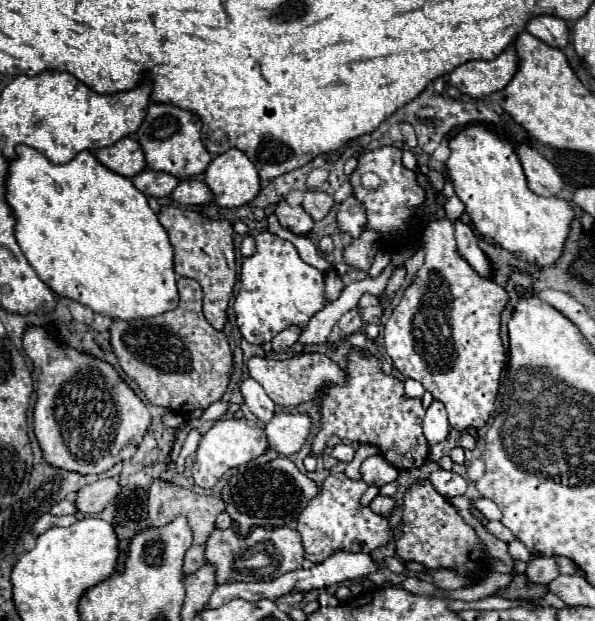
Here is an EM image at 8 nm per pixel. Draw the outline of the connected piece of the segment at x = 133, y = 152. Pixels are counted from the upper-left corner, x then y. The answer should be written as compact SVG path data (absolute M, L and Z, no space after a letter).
M123 137L115 145L99 149L97 159L107 169L111 169L111 171L115 171L115 173L119 173L123 177L135 177L147 167L143 147L133 137Z

